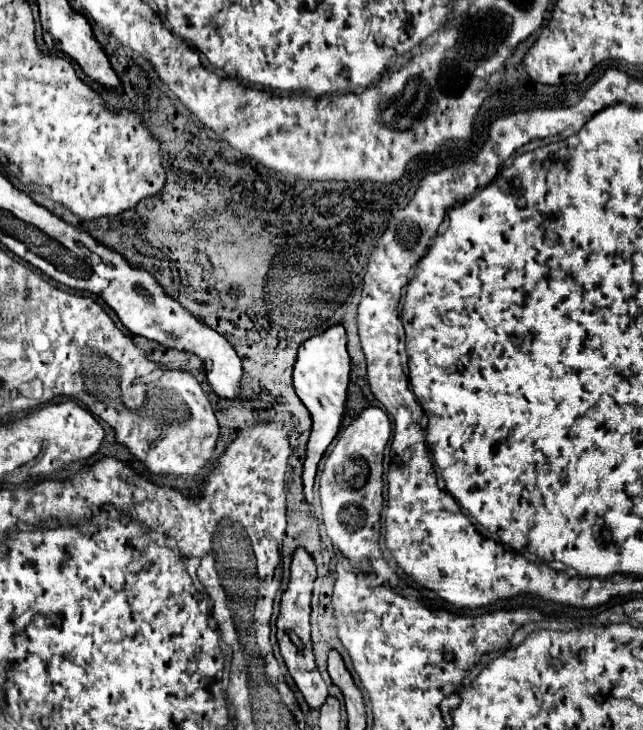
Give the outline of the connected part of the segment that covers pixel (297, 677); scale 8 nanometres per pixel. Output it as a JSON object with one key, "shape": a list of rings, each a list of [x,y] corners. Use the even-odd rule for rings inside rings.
{"shape":[[[297,548],[293,554],[293,562],[291,562],[289,586],[281,598],[281,610],[279,610],[279,618],[277,618],[277,642],[281,648],[281,656],[289,668],[291,678],[295,680],[299,692],[303,694],[303,698],[307,700],[307,704],[313,710],[319,710],[325,704],[329,690],[327,690],[327,684],[323,682],[323,678],[315,666],[311,638],[309,638],[309,614],[311,614],[309,604],[311,604],[311,590],[313,590],[315,578],[317,578],[317,572],[315,572],[313,556],[307,554],[303,548]]]}

